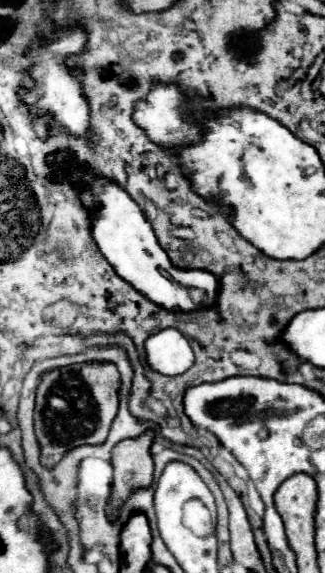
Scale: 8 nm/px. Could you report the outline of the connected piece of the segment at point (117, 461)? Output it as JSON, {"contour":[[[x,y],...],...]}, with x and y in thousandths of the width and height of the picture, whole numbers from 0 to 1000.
{"contour":[[[452,752],[422,766],[372,770],[348,784],[354,836],[348,836],[348,860],[329,881],[329,899],[335,909],[348,913],[366,902],[378,874],[391,874],[391,867],[415,853],[446,853],[471,843],[471,801],[458,791],[465,770],[471,770],[471,752]]]}

